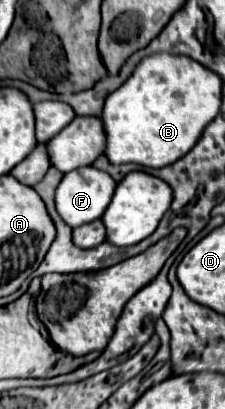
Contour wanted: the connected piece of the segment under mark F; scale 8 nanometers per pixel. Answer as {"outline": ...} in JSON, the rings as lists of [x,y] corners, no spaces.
{"outline":[[[94,167],[74,169],[74,171],[70,171],[70,173],[66,173],[62,177],[62,181],[60,181],[58,189],[56,189],[56,195],[54,195],[56,211],[60,213],[64,223],[70,225],[72,229],[80,227],[80,225],[86,225],[86,223],[92,223],[92,221],[100,219],[102,213],[106,211],[114,189],[116,189],[116,181],[108,173],[98,171]]]}

